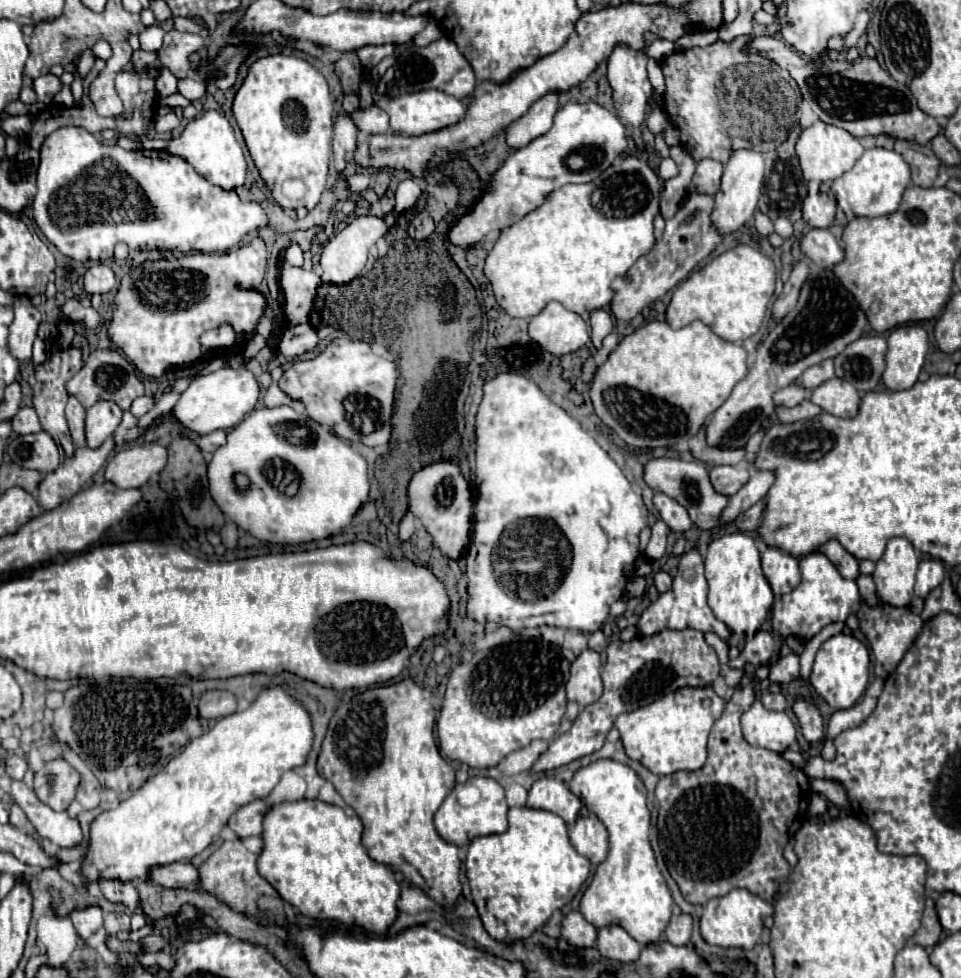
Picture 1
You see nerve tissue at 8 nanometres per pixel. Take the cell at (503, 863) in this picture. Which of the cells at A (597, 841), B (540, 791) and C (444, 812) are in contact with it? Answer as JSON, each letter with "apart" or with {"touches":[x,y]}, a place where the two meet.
{"A":{"touches":[577,850]},"B":{"touches":[549,811]},"C":{"touches":[493,834]}}

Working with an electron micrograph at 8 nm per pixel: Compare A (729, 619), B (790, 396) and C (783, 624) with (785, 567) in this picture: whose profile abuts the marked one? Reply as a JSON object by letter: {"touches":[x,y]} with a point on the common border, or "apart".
{"A":{"touches":[765,576]},"B":"apart","C":{"touches":[794,587]}}

